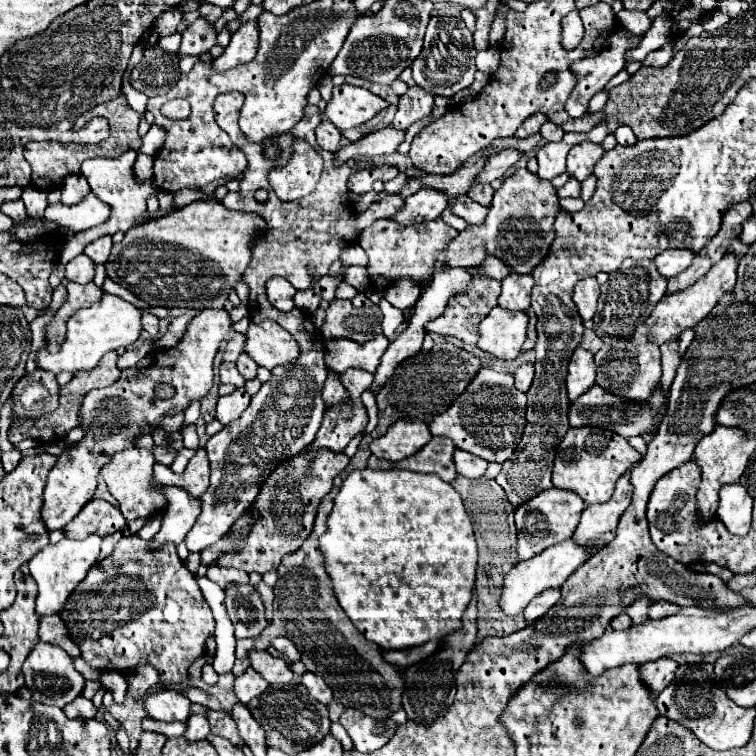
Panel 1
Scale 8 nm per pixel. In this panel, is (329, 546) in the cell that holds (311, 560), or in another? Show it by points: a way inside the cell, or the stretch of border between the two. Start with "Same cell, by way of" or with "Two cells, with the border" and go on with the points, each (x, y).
Two cells, with the border (333, 507), (327, 520), (326, 532), (319, 538), (319, 550), (322, 554), (324, 571), (326, 571), (331, 579), (332, 591), (334, 593)

